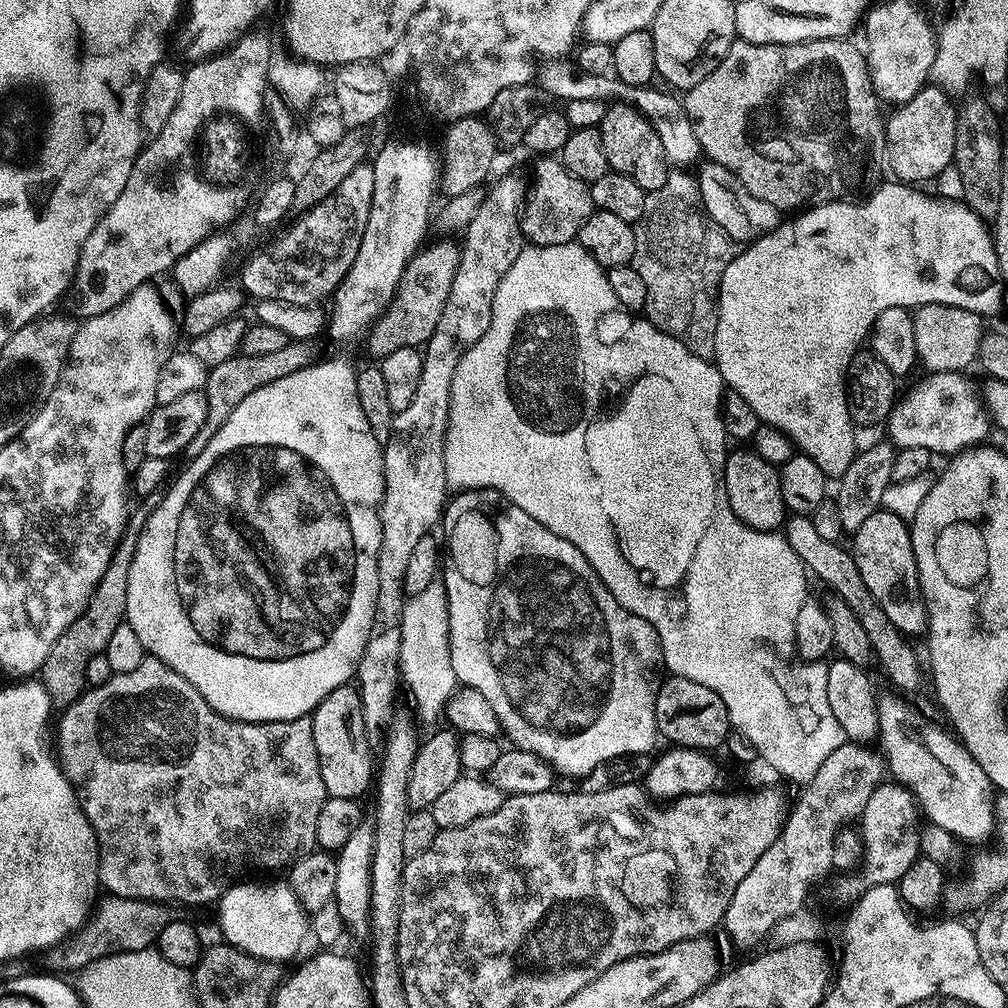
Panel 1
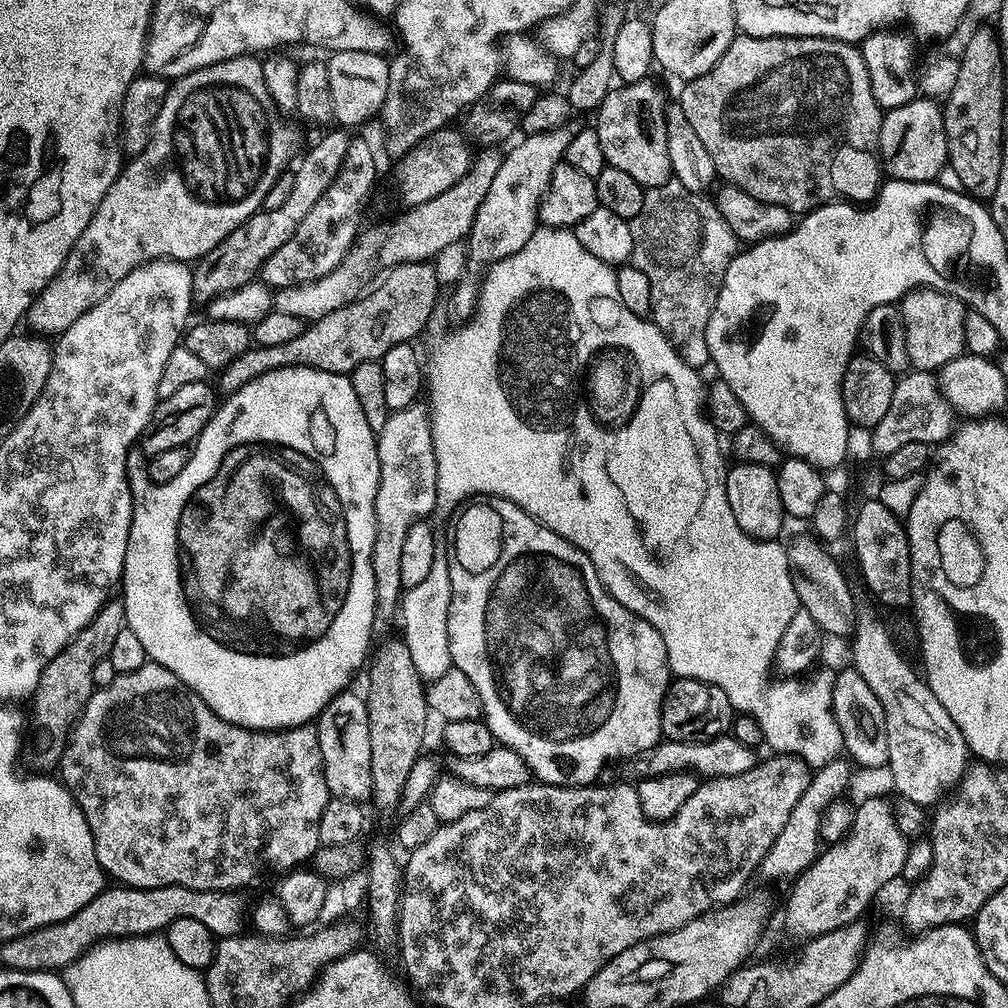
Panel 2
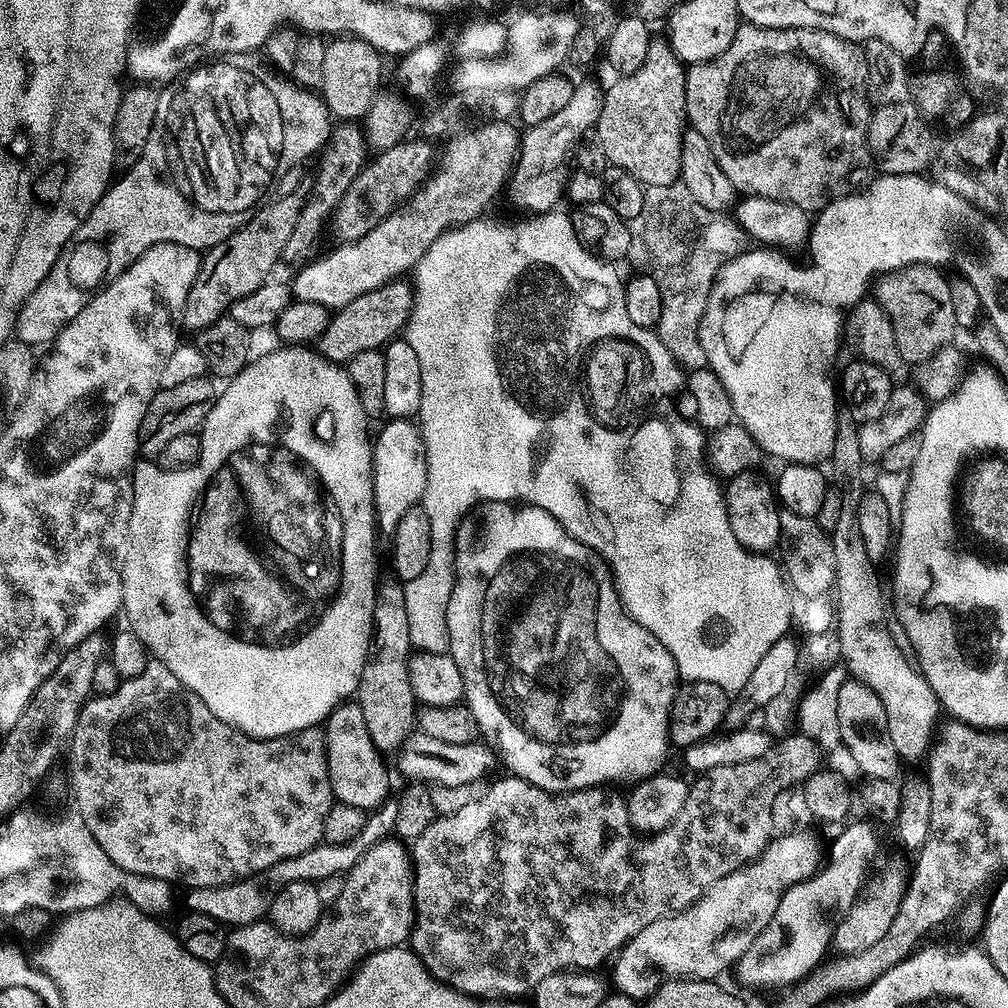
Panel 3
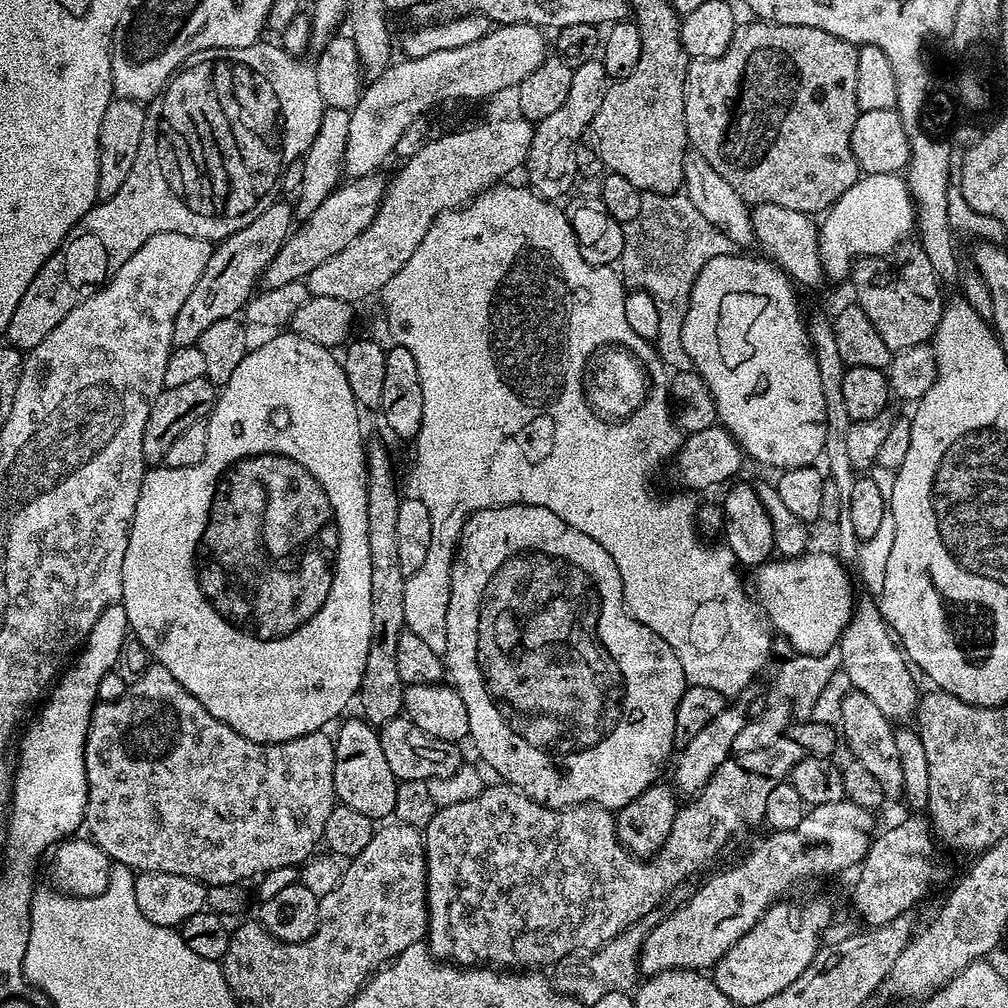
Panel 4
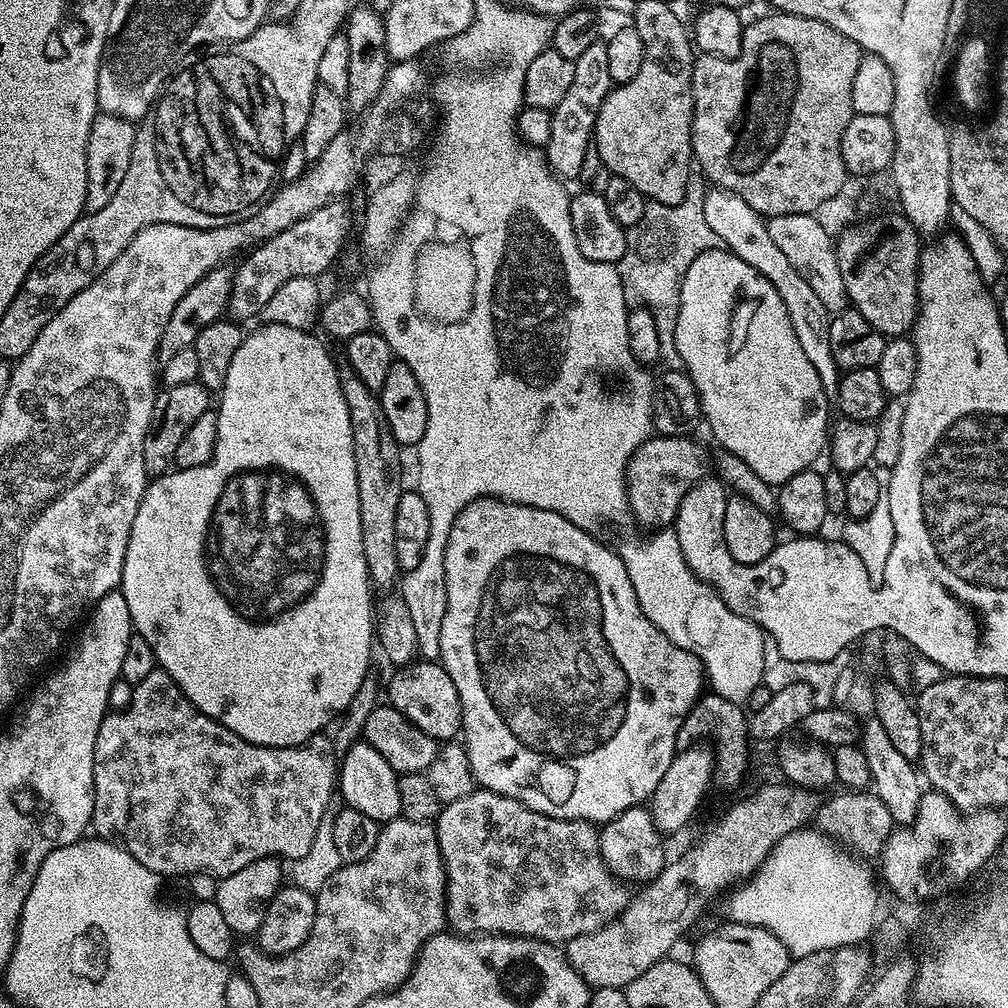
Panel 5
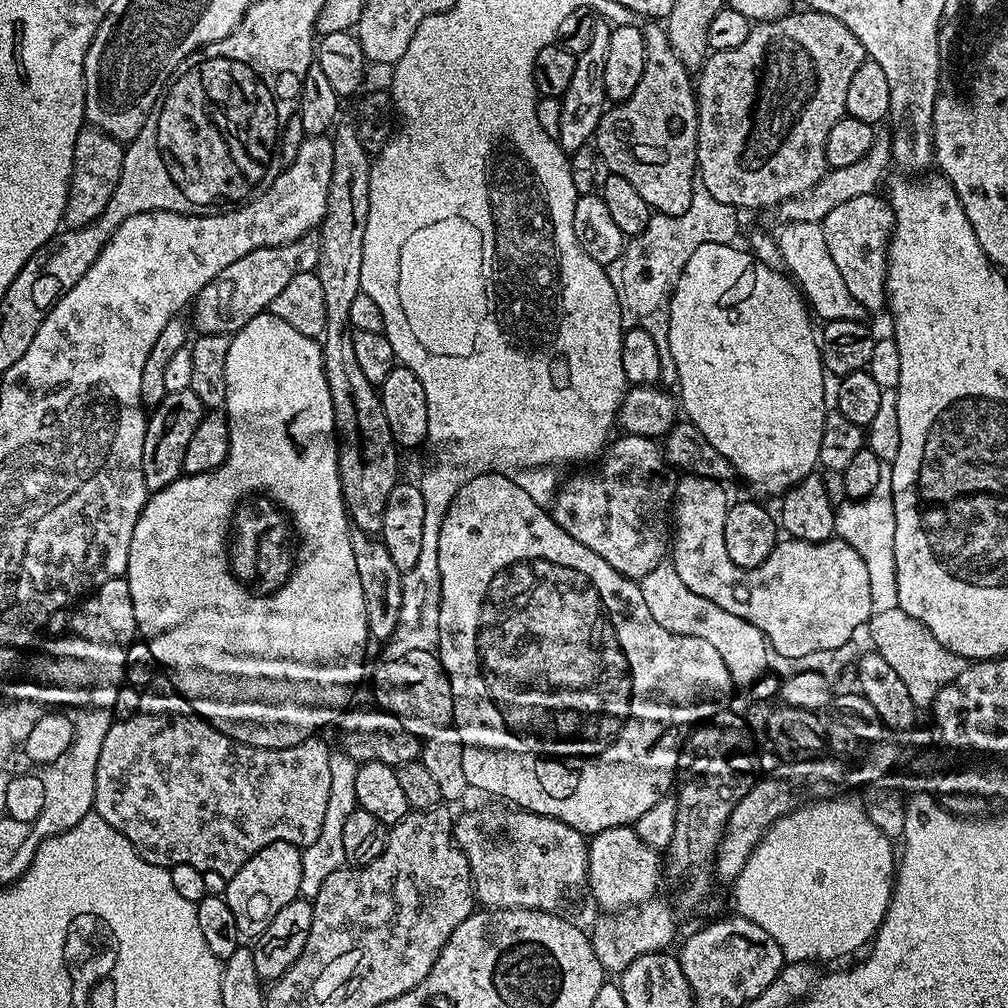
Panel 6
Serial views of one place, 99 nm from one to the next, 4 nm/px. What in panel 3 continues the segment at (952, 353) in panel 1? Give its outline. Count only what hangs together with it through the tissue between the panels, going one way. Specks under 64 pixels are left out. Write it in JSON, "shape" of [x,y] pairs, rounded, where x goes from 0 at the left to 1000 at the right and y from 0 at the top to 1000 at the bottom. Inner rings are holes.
{"shape":[[[898,264],[891,270],[878,273],[868,285],[868,297],[879,308],[887,323],[887,336],[895,350],[898,362],[911,363],[931,347],[945,340],[944,332],[950,329],[946,319],[946,299],[942,297],[944,282],[937,279],[925,264]]]}

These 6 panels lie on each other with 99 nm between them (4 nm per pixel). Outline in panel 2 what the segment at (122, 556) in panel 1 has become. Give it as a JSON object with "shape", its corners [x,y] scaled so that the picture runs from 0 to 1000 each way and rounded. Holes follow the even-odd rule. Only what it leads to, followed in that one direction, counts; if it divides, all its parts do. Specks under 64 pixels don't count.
{"shape":[[[108,593],[104,595],[102,601],[93,609],[93,613],[84,623],[77,625],[73,633],[66,641],[60,646],[42,665],[42,673],[38,677],[34,693],[36,696],[32,700],[32,710],[30,706],[30,726],[36,729],[36,739],[33,740],[32,746],[36,749],[36,754],[41,758],[41,763],[52,764],[60,757],[60,750],[63,747],[63,742],[67,738],[67,727],[71,725],[71,720],[79,710],[79,705],[85,700],[85,696],[92,688],[93,680],[91,678],[91,666],[93,661],[99,655],[107,654],[109,641],[113,641],[113,632],[125,621],[123,613],[123,596],[119,593]]]}

